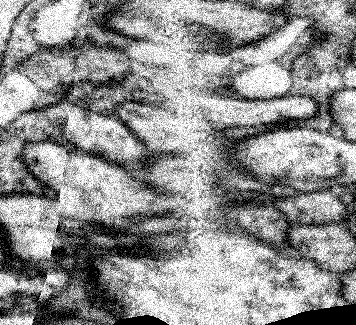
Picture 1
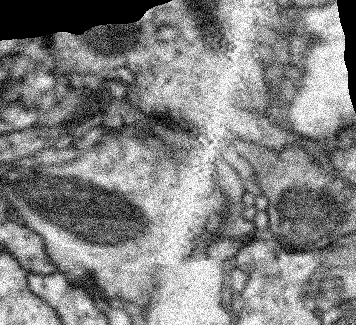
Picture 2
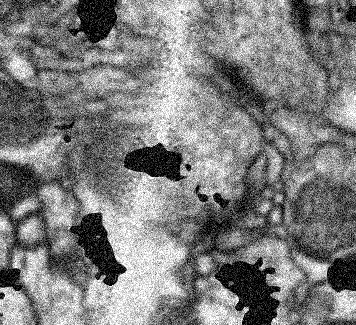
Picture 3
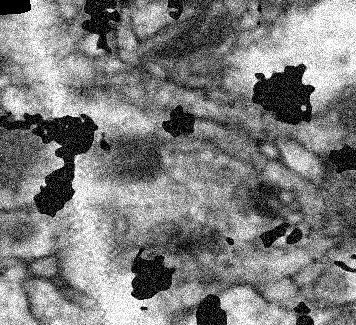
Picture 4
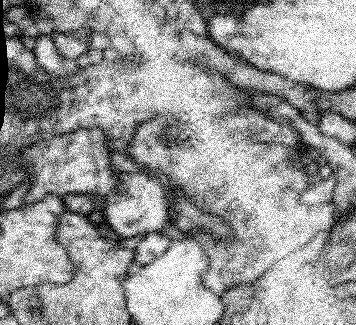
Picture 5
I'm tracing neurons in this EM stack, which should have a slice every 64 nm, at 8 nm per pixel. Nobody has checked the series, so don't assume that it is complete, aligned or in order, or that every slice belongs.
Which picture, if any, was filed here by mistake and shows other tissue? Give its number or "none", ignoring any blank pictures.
1

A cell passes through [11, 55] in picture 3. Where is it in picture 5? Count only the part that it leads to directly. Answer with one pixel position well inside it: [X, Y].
[48, 56]

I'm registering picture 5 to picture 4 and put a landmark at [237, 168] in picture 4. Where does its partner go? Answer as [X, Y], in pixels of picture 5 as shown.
[274, 130]

